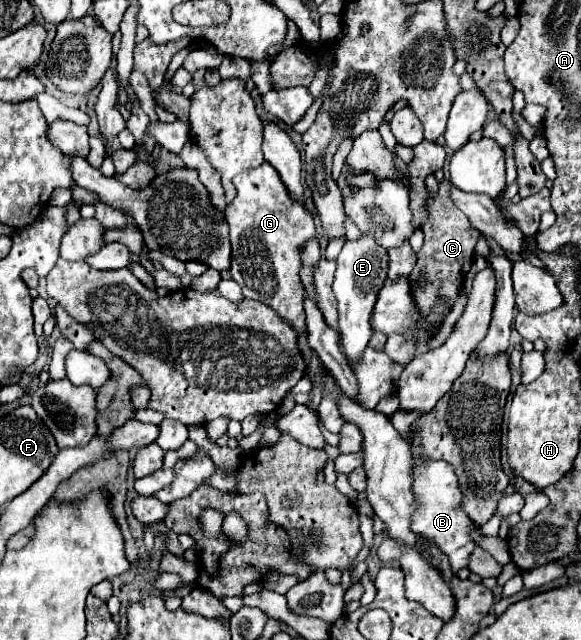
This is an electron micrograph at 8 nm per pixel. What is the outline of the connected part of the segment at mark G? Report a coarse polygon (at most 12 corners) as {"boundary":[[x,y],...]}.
{"boundary":[[265,161],[233,179],[231,277],[305,327],[311,213]]}

